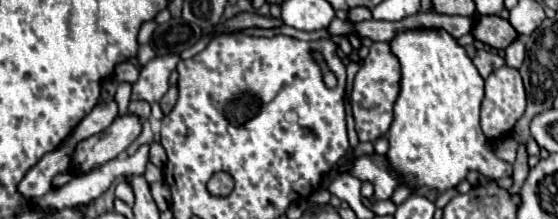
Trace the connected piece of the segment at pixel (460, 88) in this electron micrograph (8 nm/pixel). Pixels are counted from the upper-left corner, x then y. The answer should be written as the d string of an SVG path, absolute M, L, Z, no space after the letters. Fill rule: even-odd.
M404 31L404 35L396 35L390 47L402 65L402 81L400 95L394 105L392 143L386 159L392 171L396 171L400 183L412 187L414 195L424 195L430 201L436 201L442 191L464 181L470 169L482 169L482 175L490 179L510 177L512 165L494 155L494 151L490 149L490 141L480 129L484 79L480 77L476 67L472 67L472 61L466 55L464 47L460 47L456 39L452 39L452 35L448 35L446 31Z

